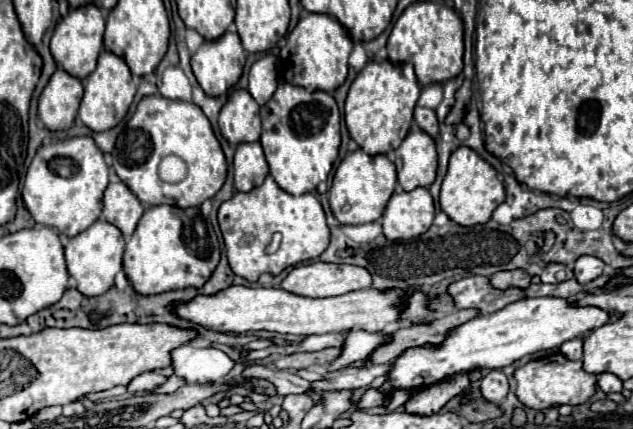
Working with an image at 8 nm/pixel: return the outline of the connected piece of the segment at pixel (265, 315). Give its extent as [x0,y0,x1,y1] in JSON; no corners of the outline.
[171,286,427,334]

